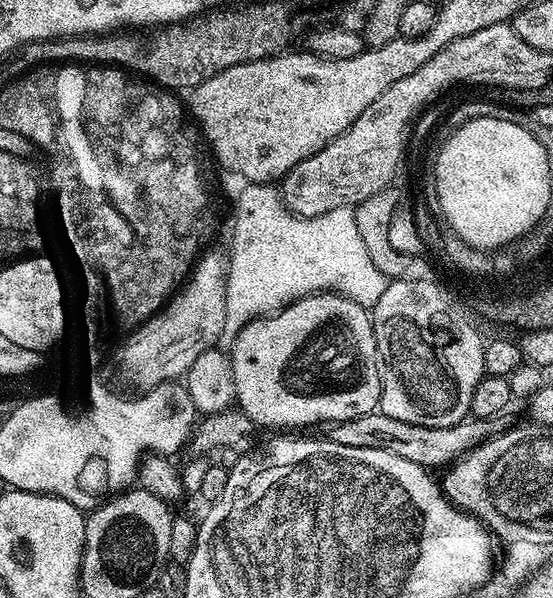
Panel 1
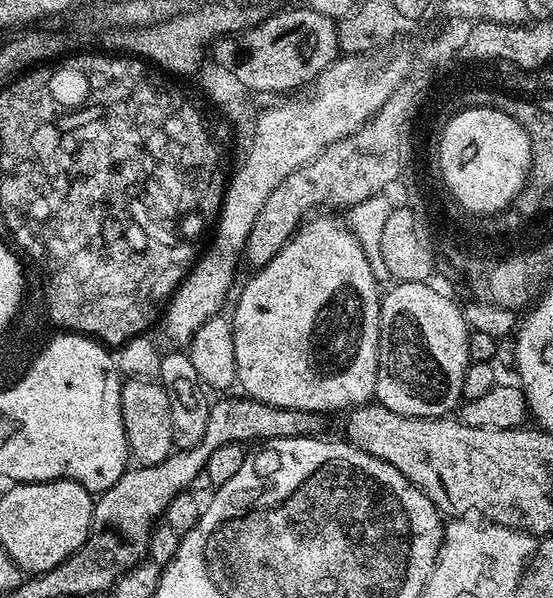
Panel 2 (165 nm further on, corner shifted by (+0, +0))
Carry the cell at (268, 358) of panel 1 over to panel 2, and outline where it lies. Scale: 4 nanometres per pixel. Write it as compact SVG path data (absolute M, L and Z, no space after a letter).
M316 214L305 219L295 236L280 247L280 253L275 256L265 268L257 268L251 274L248 285L240 292L236 300L236 309L230 312L230 323L234 334L234 358L236 359L236 378L239 387L244 387L245 397L269 404L275 408L289 408L303 412L329 414L339 408L351 410L363 406L376 395L376 367L378 366L378 338L380 337L380 301L381 289L376 289L374 266L366 258L358 238L343 219L336 214Z

